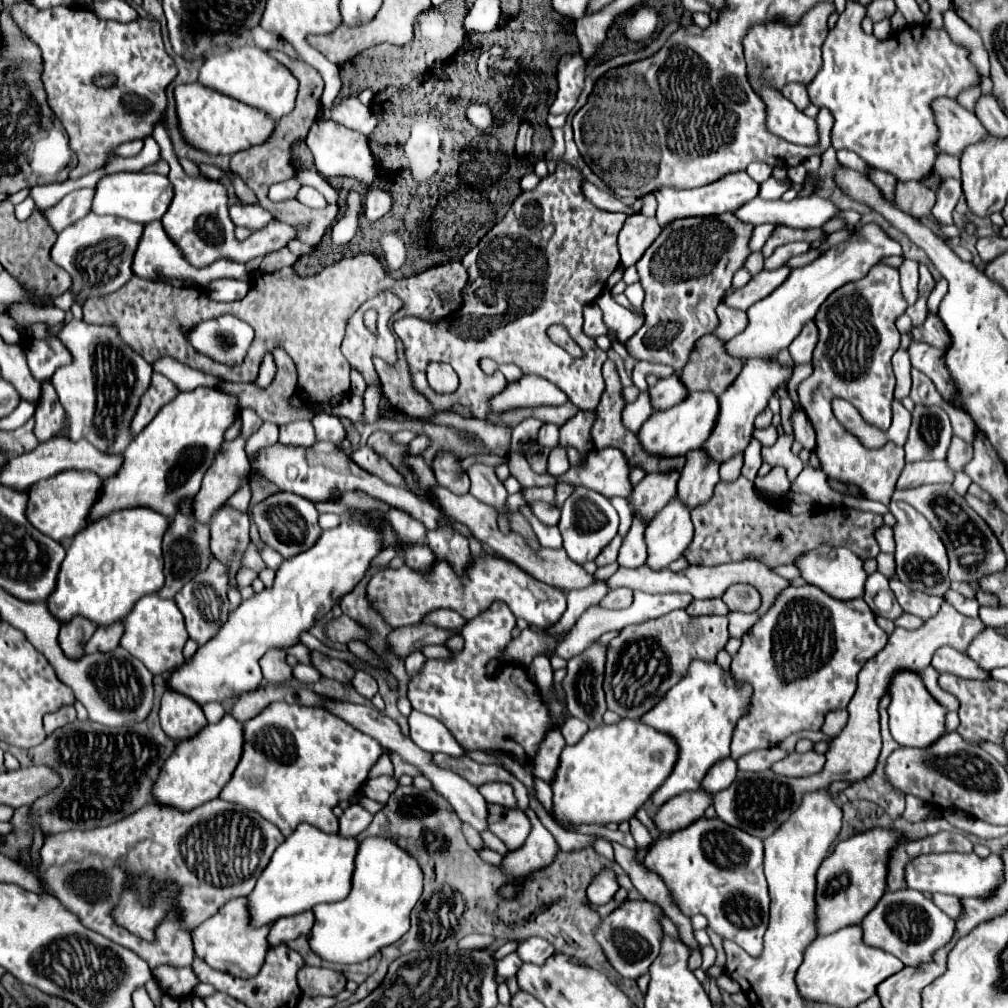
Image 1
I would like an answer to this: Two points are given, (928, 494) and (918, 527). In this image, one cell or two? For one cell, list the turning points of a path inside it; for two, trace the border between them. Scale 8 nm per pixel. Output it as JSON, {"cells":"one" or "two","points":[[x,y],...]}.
{"cells":"two","points":[[892,500],[903,501],[911,505],[930,522],[934,531],[938,533],[947,549],[949,578],[951,582]]}

